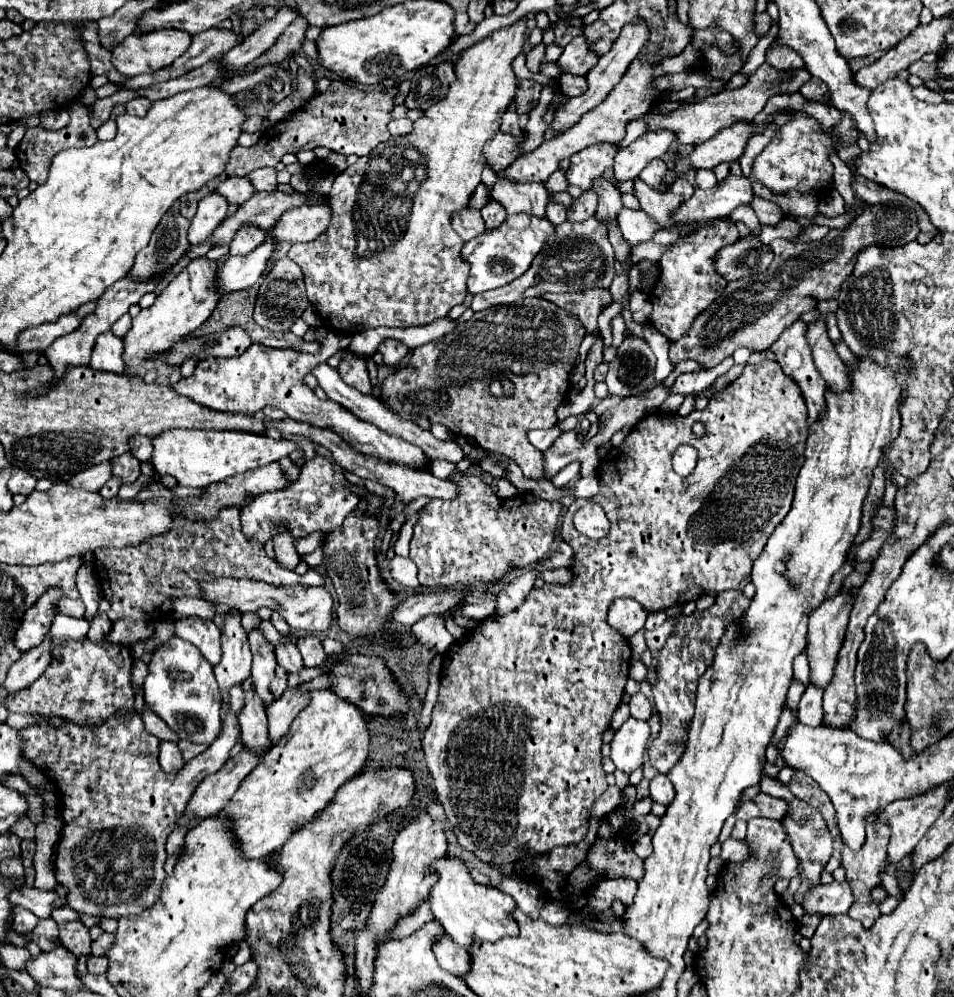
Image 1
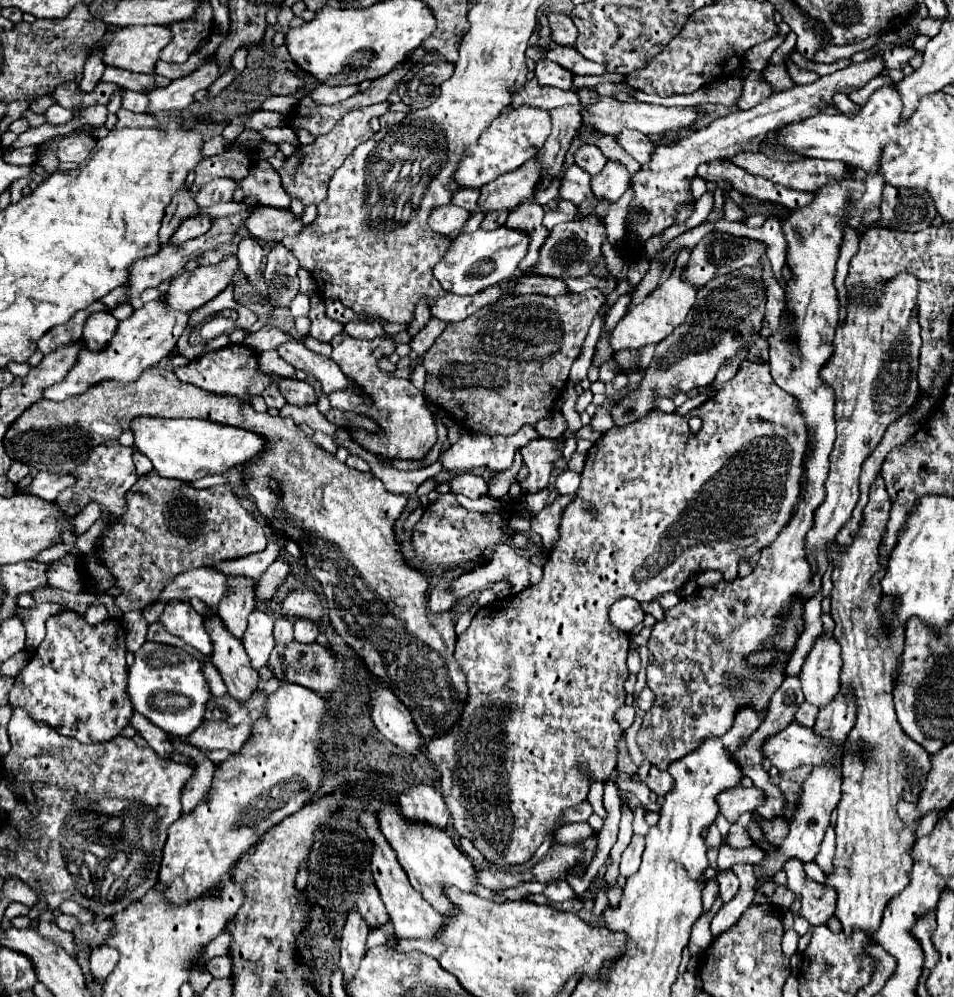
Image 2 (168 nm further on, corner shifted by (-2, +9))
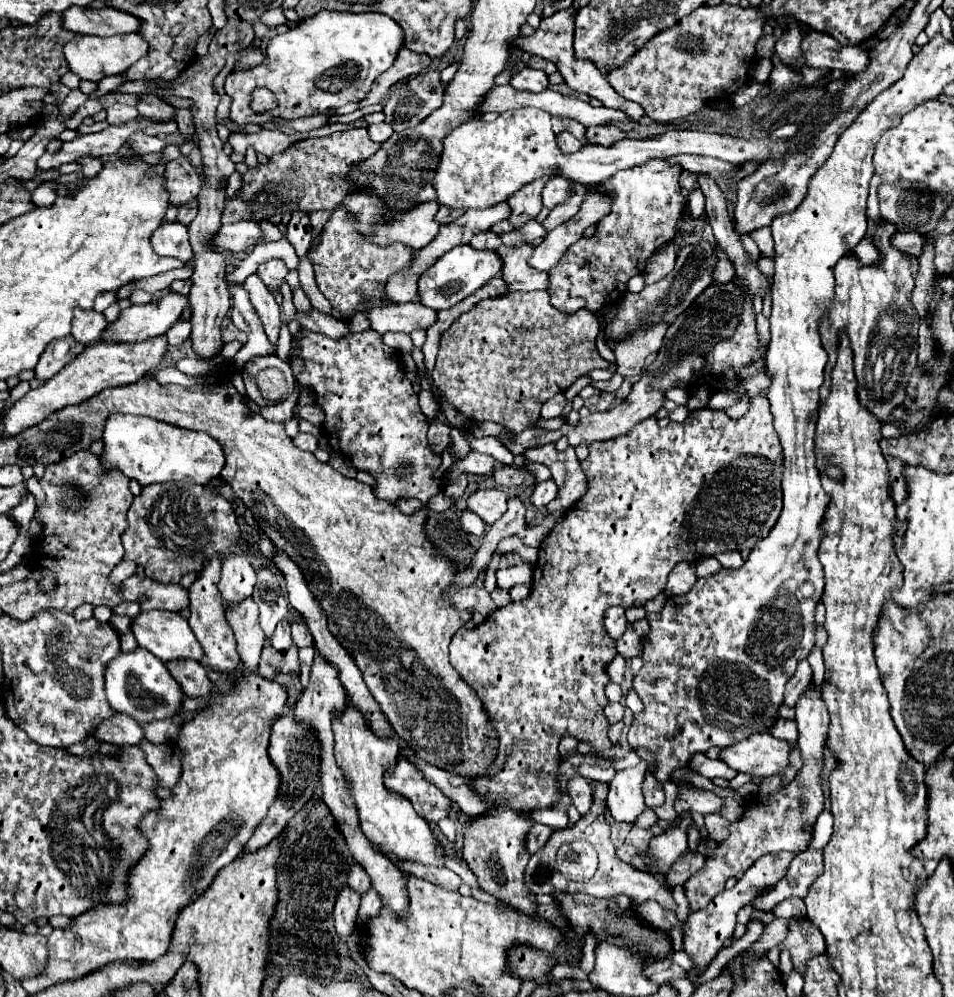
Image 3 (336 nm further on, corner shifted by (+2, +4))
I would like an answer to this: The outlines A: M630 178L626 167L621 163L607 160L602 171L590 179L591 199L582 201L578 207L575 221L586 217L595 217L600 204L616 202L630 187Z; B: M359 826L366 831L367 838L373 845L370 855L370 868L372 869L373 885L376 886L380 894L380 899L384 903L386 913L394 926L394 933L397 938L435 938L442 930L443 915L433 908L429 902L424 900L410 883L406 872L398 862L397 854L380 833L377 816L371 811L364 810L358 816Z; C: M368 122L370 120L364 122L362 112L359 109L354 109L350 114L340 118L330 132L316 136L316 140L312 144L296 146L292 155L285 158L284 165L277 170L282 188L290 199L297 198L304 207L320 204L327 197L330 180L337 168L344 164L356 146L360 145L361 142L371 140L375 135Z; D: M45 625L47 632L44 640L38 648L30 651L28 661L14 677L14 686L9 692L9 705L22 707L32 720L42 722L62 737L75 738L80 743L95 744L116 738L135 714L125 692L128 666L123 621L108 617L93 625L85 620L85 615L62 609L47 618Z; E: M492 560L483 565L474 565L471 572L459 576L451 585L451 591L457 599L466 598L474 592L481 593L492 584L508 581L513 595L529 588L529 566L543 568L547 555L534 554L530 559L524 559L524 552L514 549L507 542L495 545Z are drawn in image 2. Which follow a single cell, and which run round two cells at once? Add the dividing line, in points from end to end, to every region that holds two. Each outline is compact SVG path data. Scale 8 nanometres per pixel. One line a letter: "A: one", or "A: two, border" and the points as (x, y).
A: one
B: one
C: one
D: one
E: one

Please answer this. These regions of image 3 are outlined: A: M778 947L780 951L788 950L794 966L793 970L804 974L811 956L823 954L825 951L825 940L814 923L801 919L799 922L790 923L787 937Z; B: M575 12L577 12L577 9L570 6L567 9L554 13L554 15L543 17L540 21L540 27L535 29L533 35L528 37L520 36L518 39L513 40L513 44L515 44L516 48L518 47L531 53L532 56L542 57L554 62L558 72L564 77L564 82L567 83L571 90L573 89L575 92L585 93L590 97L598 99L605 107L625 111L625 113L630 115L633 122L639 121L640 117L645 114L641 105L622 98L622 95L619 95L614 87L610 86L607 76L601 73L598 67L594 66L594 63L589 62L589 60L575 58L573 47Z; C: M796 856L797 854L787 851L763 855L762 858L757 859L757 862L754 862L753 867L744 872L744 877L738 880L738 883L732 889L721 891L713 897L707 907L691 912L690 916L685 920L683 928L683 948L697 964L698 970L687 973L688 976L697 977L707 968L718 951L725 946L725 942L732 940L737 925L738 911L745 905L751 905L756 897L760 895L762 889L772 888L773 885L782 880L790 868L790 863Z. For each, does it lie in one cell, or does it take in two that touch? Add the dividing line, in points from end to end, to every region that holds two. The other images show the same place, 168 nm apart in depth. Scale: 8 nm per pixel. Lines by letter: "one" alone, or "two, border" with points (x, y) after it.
A: one
B: one
C: one

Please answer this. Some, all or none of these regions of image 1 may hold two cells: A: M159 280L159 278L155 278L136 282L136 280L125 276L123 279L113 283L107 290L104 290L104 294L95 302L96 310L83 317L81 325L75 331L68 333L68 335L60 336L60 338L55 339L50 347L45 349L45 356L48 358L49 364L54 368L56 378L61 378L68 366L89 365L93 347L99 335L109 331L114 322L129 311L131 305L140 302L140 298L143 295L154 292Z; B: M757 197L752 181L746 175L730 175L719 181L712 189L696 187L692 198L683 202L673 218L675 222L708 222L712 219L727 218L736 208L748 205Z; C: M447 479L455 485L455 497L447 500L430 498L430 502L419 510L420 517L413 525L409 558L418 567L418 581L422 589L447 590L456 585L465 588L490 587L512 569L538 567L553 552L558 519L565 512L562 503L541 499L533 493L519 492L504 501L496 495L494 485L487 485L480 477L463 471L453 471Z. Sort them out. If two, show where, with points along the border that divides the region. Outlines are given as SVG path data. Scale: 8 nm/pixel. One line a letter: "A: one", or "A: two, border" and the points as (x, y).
A: one
B: one
C: one

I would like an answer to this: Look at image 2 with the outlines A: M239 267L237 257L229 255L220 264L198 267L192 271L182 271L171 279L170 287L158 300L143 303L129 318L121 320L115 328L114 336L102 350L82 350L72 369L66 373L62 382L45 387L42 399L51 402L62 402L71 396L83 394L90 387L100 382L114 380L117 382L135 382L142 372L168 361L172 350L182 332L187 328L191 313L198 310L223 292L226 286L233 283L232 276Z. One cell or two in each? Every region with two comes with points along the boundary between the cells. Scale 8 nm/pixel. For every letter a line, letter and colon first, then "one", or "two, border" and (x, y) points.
A: two, border (162, 296), (163, 302), (169, 309), (190, 313)

